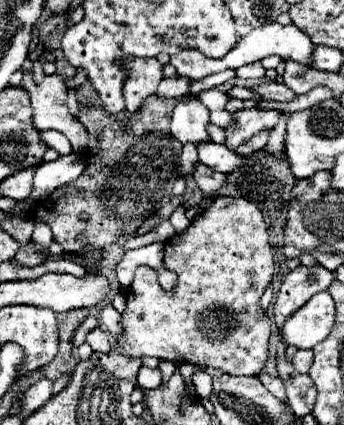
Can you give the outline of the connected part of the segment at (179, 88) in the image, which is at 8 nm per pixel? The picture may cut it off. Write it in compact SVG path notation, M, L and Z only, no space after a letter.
M171 76L171 78L163 78L159 82L157 88L157 96L159 98L181 98L189 92L189 78L183 76Z

